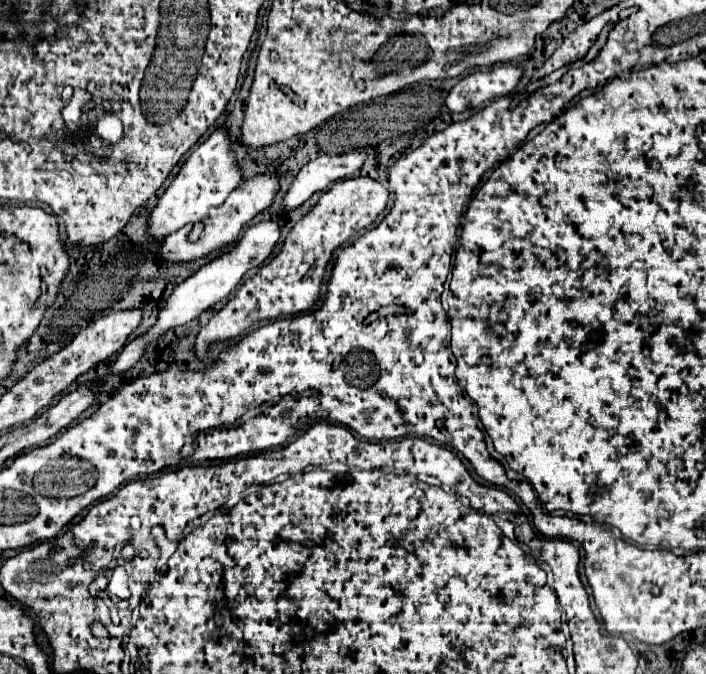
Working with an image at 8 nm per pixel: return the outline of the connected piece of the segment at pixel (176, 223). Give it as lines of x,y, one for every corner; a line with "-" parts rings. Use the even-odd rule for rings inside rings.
216,129
202,145
194,149
188,161
180,167
178,175
172,179
170,187
164,191
164,195
158,197
158,203
154,205
146,223
150,241
164,239
188,223
202,223
208,211
212,207
220,207
226,201
228,193
238,187
240,177
242,171
238,169
238,163
230,151
230,139
222,129

